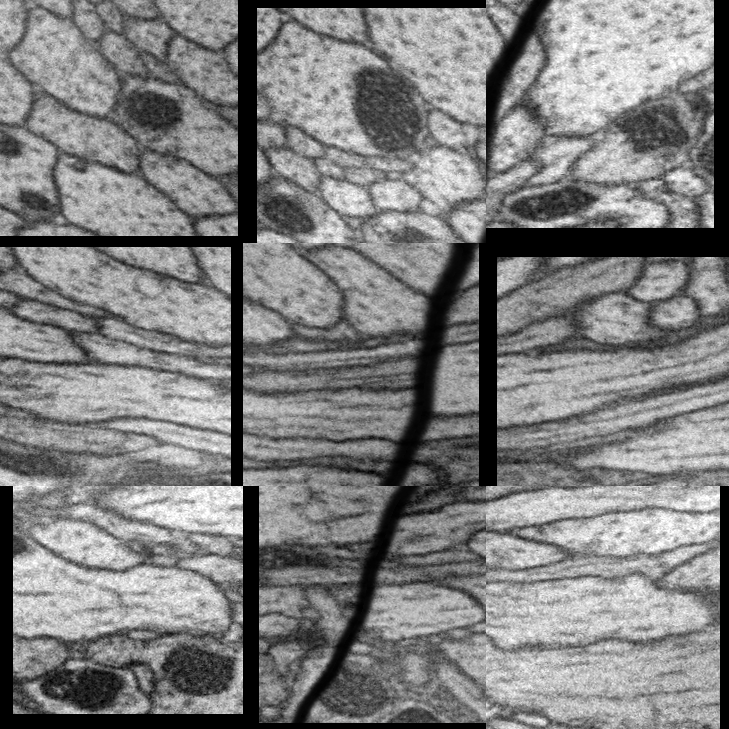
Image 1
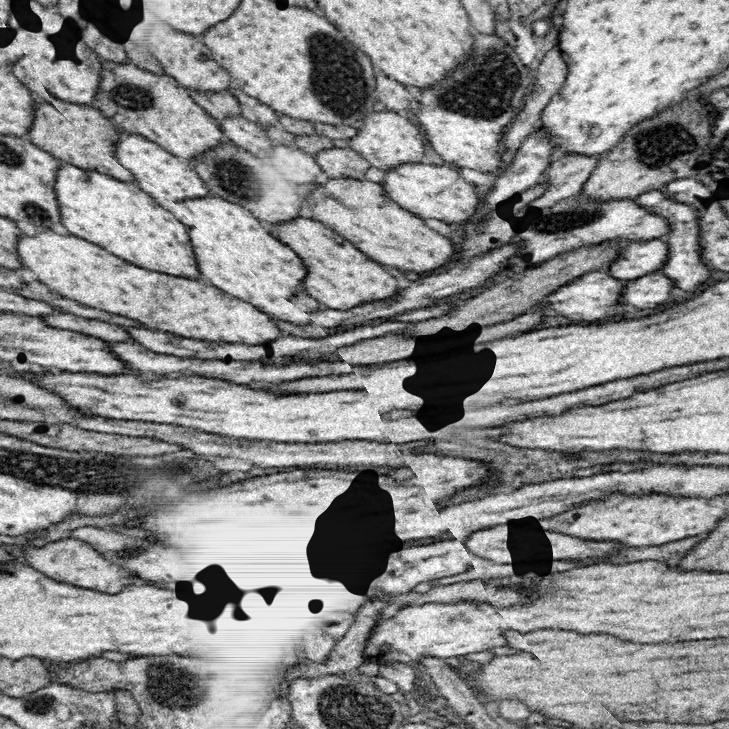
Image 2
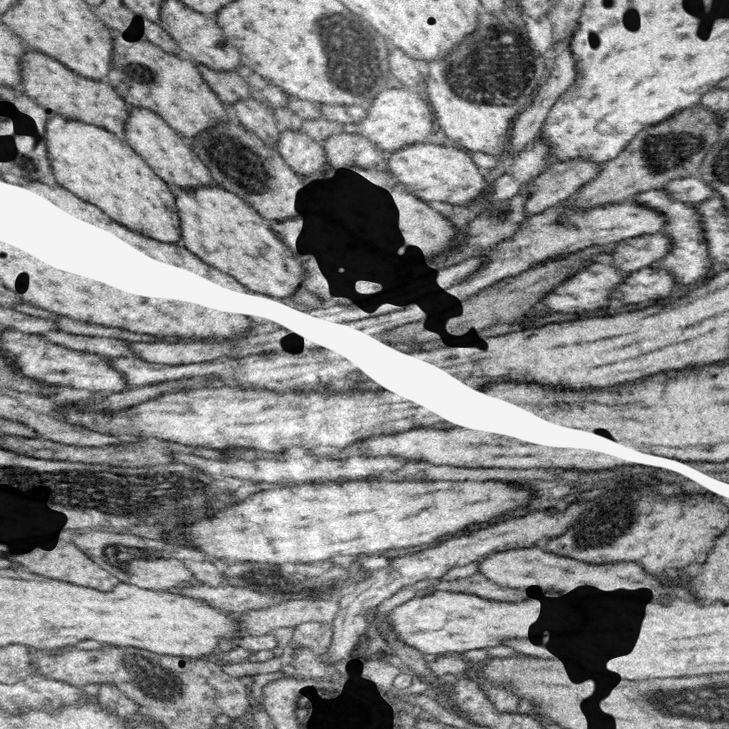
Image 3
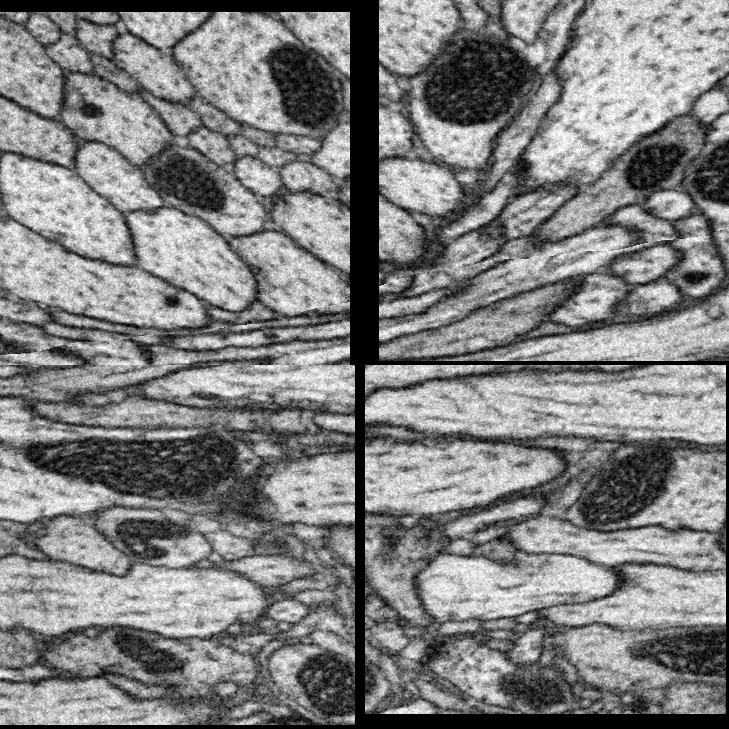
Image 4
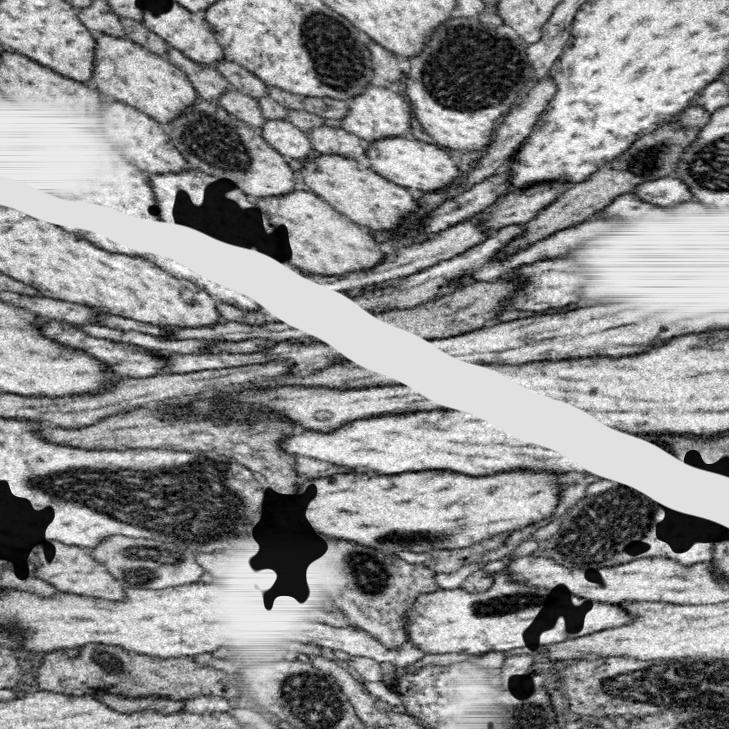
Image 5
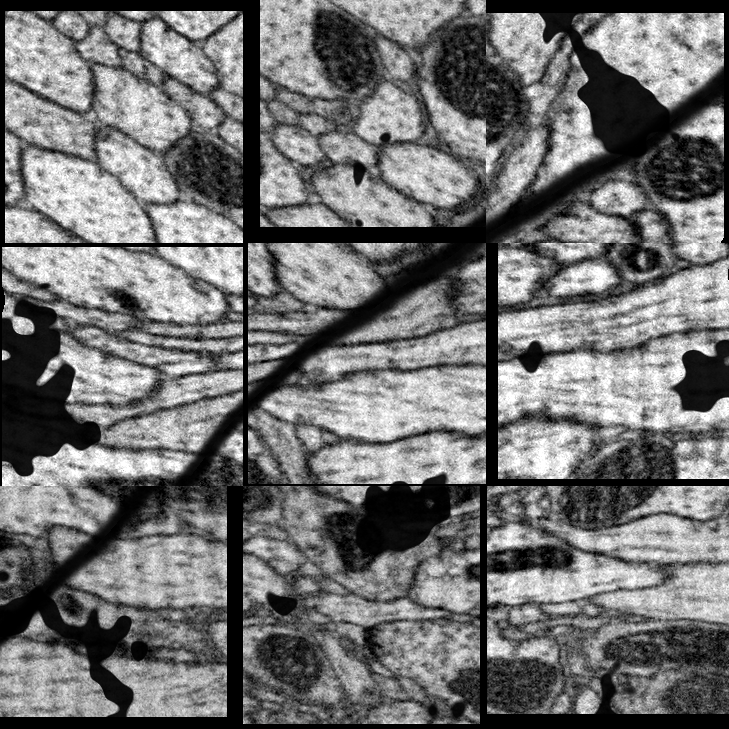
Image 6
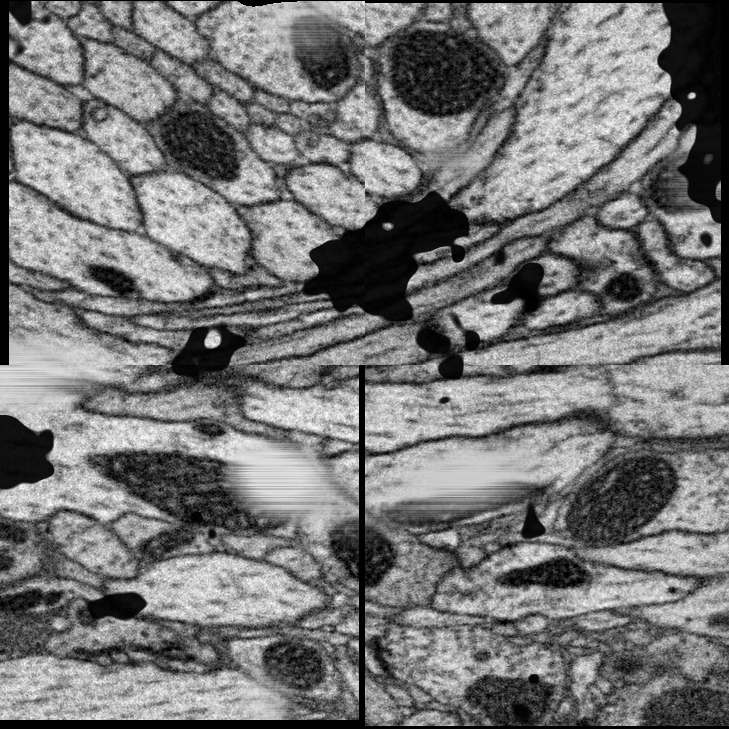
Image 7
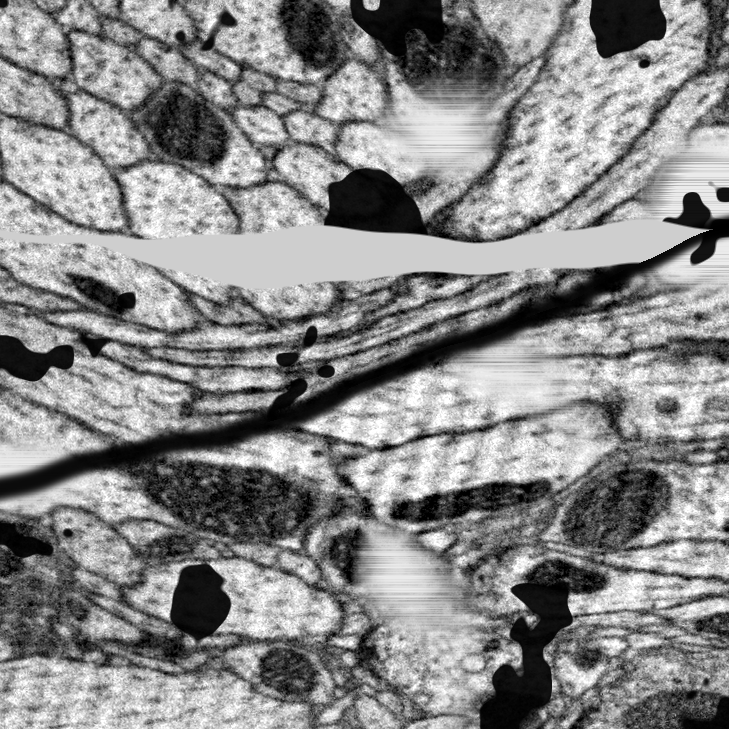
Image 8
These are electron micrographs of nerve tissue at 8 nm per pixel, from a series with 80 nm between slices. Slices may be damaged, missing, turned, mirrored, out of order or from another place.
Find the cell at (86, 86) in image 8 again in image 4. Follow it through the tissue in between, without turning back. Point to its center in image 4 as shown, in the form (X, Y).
(94, 109)

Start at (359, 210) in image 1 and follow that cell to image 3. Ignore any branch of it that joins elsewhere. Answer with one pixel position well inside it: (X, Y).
(303, 155)

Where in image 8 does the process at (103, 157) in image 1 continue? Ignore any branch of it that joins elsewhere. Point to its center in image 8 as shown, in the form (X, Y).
(13, 91)

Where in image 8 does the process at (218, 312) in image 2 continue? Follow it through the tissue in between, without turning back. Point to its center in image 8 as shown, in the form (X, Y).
(115, 280)

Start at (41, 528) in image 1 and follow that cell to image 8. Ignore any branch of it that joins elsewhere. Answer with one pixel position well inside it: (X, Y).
(99, 548)

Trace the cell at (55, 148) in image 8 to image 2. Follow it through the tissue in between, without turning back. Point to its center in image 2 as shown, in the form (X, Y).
(117, 216)

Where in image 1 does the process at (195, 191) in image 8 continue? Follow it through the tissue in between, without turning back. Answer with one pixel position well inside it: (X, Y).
(257, 263)

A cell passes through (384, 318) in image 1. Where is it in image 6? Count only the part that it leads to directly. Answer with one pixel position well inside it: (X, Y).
(313, 265)

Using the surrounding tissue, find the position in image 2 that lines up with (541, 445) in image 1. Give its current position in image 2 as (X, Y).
(534, 424)

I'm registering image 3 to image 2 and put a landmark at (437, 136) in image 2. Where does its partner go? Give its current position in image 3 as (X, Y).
(456, 123)

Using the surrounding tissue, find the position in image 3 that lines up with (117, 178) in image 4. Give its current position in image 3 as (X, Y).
(155, 140)

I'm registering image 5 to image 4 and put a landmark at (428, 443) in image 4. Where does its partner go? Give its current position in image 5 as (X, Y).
(409, 481)

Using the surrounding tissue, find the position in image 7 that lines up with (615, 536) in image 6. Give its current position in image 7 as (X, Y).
(619, 553)

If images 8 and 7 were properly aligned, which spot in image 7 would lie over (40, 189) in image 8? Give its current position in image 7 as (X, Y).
(45, 181)

